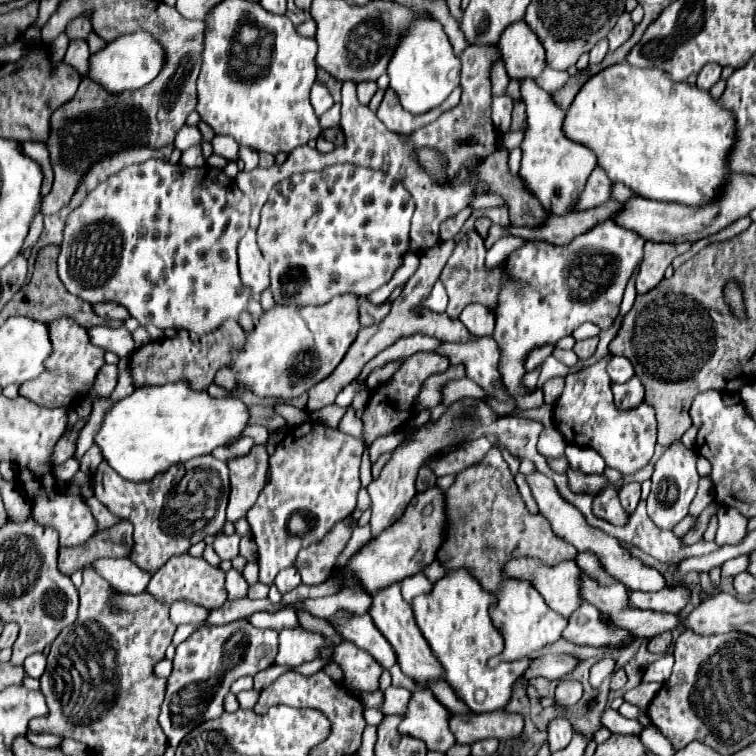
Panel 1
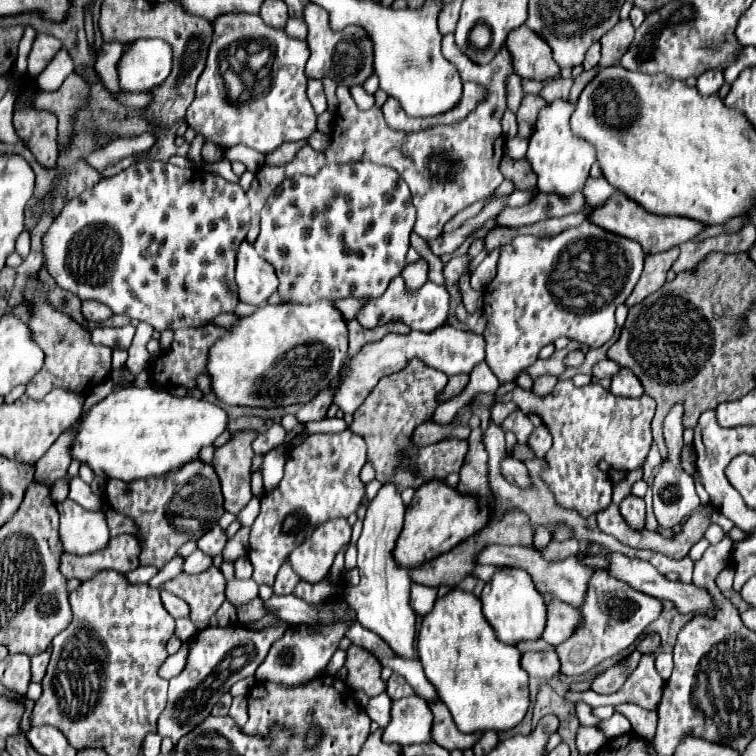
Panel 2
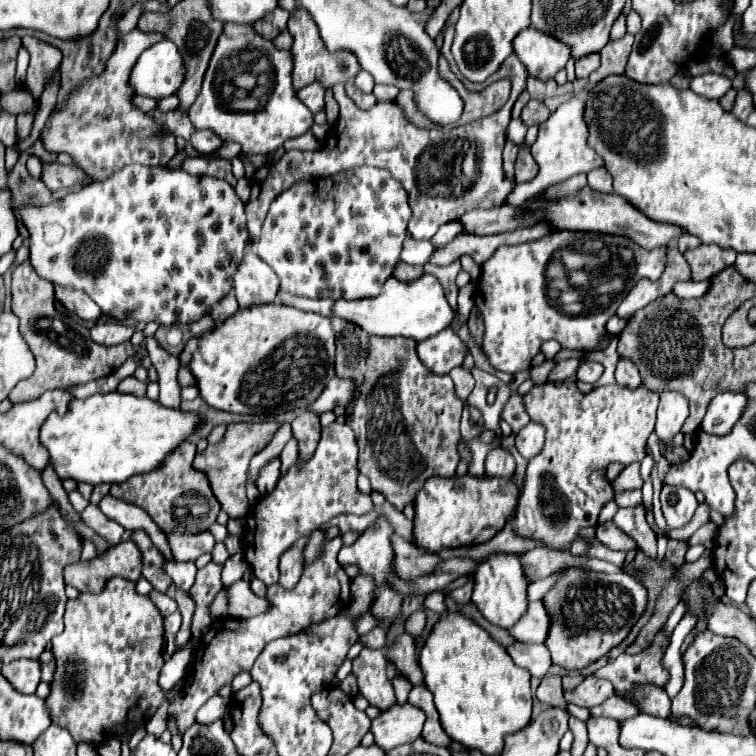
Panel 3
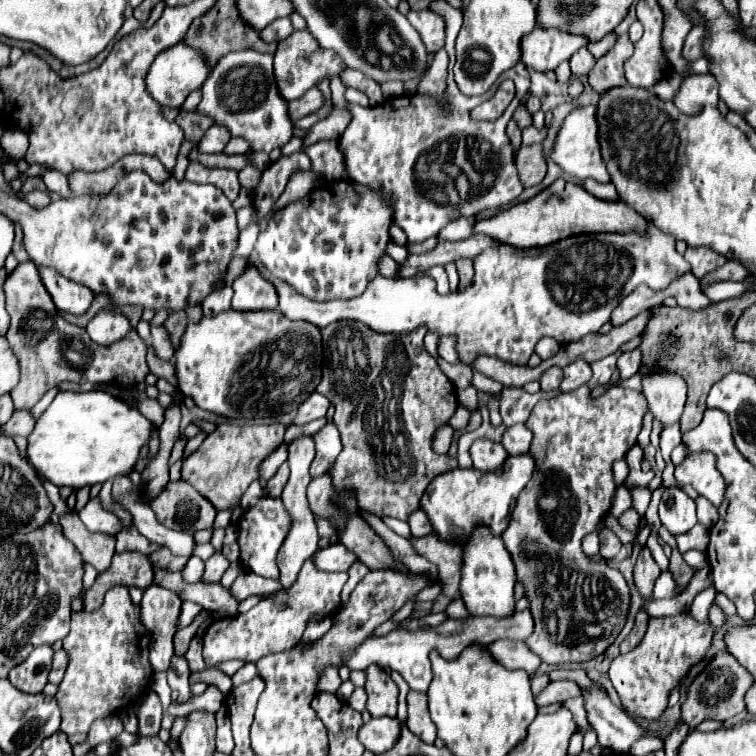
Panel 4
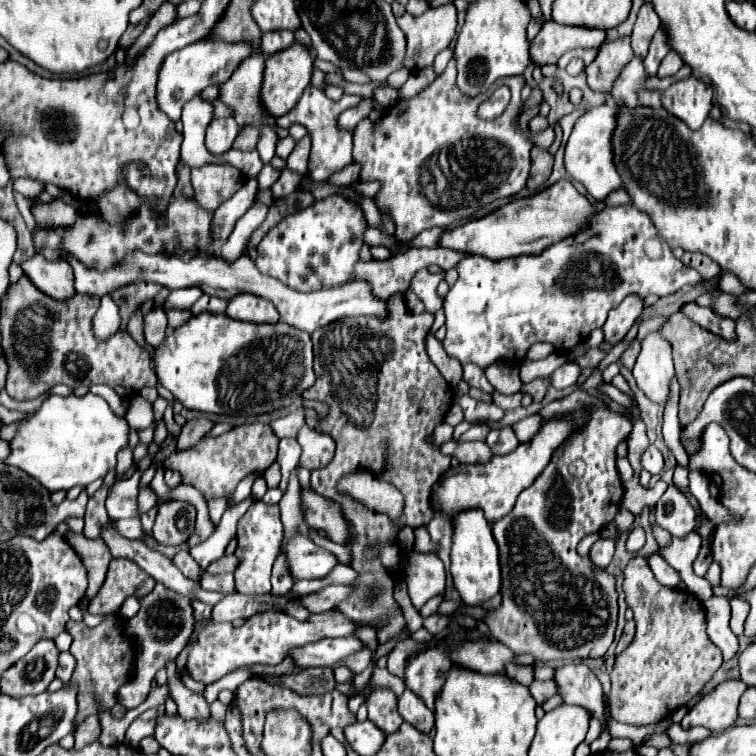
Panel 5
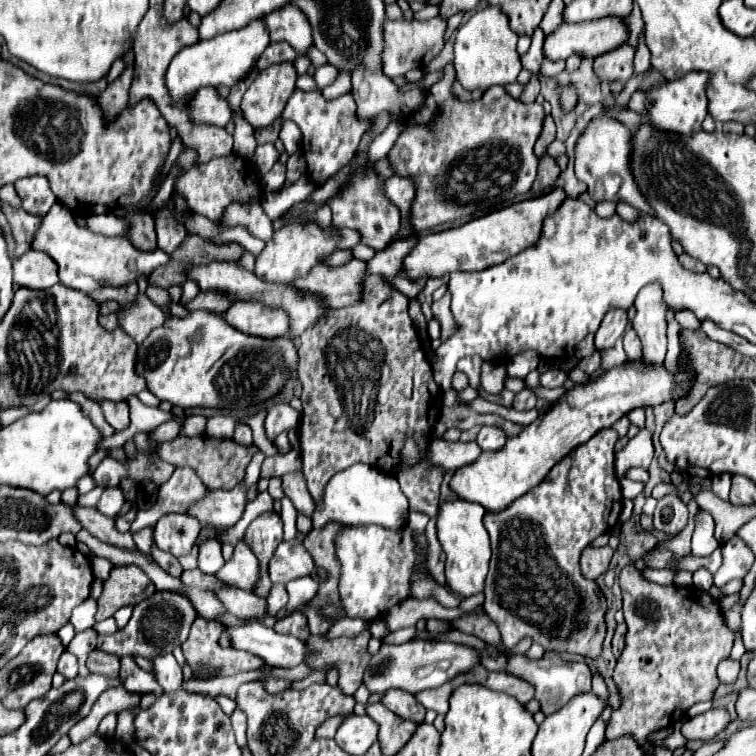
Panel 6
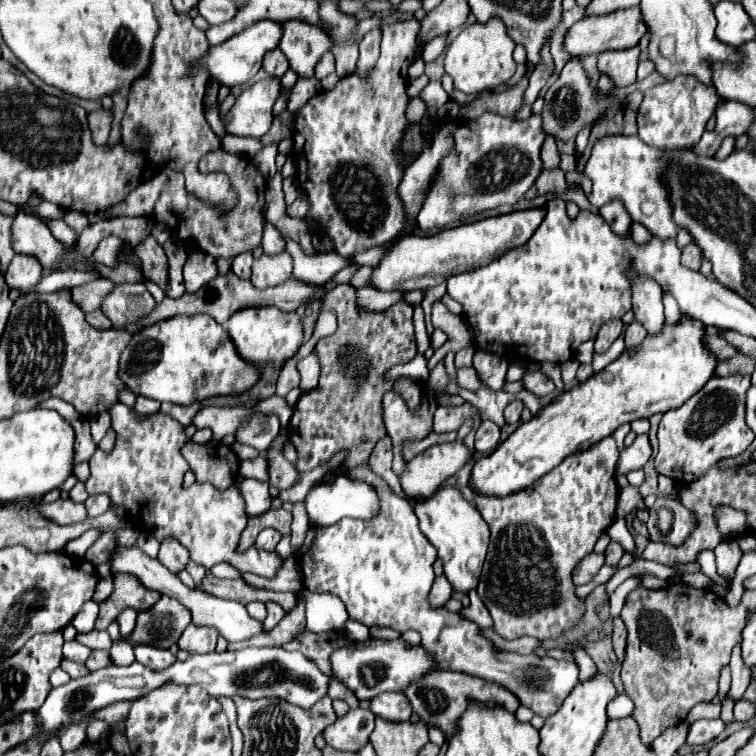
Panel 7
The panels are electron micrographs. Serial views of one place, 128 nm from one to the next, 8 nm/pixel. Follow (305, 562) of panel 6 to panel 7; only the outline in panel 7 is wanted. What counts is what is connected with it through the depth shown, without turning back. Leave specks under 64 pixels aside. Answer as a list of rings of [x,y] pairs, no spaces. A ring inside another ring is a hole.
[[[122,402],[110,408],[110,416],[112,428],[118,434],[118,444],[110,454],[98,448],[90,458],[90,478],[86,482],[88,494],[108,494],[112,504],[126,506],[132,518],[140,518],[144,506],[148,506],[150,524],[138,526],[150,530],[158,540],[164,536],[176,536],[190,550],[190,558],[204,568],[212,568],[214,564],[228,560],[240,572],[252,572],[268,578],[276,576],[276,572],[284,566],[284,558],[278,552],[266,552],[254,546],[244,554],[236,552],[238,538],[248,520],[240,494],[240,480],[244,480],[244,476],[236,478],[236,482],[224,492],[212,484],[182,488],[182,476],[188,470],[188,462],[180,456],[180,444],[188,440],[184,436],[184,426],[162,412],[156,412],[148,420],[140,422]],[[114,472],[118,474],[116,478],[112,478]]]

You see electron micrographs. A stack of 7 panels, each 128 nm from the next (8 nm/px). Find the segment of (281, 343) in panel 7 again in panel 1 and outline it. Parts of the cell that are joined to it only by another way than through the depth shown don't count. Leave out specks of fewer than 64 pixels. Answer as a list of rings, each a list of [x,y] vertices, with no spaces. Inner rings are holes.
[[[250,228],[238,246],[238,266],[240,276],[244,284],[252,288],[254,296],[260,296],[264,288],[268,288],[268,262],[262,256],[258,242],[256,242],[256,230]]]

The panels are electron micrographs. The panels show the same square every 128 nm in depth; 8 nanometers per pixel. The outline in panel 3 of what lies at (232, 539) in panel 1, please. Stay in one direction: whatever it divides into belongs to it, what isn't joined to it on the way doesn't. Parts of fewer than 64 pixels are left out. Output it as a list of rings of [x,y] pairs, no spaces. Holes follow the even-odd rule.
[[[208,530],[188,536],[166,536],[166,538],[170,542],[176,560],[196,560],[198,556],[212,552],[216,546],[216,540]]]

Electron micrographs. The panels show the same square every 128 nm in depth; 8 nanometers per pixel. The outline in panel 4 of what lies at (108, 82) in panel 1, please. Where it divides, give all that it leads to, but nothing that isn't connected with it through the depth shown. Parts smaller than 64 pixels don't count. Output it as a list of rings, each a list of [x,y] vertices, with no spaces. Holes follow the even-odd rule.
[[[174,44],[172,48],[160,52],[154,62],[148,68],[148,74],[144,78],[146,82],[146,90],[148,94],[160,104],[160,106],[170,106],[170,108],[180,108],[180,104],[186,100],[186,96],[194,90],[198,90],[206,76],[208,76],[210,68],[206,68],[204,64],[204,56],[200,52],[196,52],[194,48],[186,46],[186,44]]]

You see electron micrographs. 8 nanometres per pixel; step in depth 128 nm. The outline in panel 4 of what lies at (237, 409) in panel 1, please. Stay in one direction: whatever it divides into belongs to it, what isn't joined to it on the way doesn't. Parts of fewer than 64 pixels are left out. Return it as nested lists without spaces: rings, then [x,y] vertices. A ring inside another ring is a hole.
[[[58,392],[48,410],[38,418],[32,436],[28,436],[28,460],[56,486],[82,488],[96,482],[102,484],[116,476],[128,476],[134,470],[140,450],[150,442],[154,430],[158,430],[154,422],[108,392]]]

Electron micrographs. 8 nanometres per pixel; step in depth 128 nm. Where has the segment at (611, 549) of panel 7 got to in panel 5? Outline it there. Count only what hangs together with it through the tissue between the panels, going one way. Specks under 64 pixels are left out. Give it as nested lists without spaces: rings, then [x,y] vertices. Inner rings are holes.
[[[634,558],[628,562],[624,570],[624,592],[626,592],[628,606],[634,610],[636,636],[630,642],[630,646],[616,656],[616,662],[610,674],[612,692],[610,692],[608,704],[614,720],[646,726],[670,716],[676,706],[682,706],[694,696],[698,696],[702,686],[712,678],[712,674],[722,664],[722,652],[706,634],[706,614],[704,614],[702,602],[698,602],[698,598],[688,590],[662,586],[656,580],[654,572],[650,570],[646,558]]]

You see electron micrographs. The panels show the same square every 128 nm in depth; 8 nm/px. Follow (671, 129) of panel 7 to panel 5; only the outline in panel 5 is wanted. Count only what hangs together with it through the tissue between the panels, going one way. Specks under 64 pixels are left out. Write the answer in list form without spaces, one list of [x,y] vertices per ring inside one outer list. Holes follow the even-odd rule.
[[[694,76],[674,82],[662,94],[662,104],[690,128],[700,128],[712,108],[712,86]]]

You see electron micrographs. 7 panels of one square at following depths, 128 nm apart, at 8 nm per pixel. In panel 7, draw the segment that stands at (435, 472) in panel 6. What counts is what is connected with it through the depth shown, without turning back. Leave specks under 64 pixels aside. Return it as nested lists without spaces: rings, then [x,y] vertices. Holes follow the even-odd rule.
[[[338,284],[324,296],[322,310],[334,310],[338,316],[338,330],[320,338],[314,354],[320,362],[320,380],[316,388],[302,392],[288,424],[288,438],[296,446],[298,472],[308,472],[328,464],[338,452],[346,452],[338,468],[328,470],[318,484],[324,484],[334,472],[356,468],[368,462],[378,440],[386,438],[386,424],[382,418],[382,398],[386,392],[396,392],[404,398],[408,410],[422,406],[424,388],[414,378],[388,380],[386,372],[396,364],[406,364],[416,356],[416,340],[412,326],[412,306],[404,300],[392,304],[384,312],[362,310],[352,284]]]

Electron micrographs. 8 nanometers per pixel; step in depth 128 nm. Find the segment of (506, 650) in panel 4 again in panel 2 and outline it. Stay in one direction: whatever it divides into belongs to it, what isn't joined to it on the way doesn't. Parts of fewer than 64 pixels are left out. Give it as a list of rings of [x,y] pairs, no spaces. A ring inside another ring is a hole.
[[[528,652],[522,654],[522,668],[534,678],[554,678],[560,674],[560,658],[556,652]]]

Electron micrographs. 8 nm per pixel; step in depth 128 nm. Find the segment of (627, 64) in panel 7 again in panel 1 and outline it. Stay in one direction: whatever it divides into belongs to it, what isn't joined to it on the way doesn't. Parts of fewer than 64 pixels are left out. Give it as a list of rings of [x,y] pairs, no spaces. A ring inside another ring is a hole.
[[[624,12],[624,14],[618,18],[618,22],[616,22],[616,26],[612,28],[612,32],[608,34],[610,50],[616,50],[620,44],[624,44],[624,42],[630,38],[632,30],[634,30],[632,18],[630,18],[630,14],[628,14],[628,12]]]

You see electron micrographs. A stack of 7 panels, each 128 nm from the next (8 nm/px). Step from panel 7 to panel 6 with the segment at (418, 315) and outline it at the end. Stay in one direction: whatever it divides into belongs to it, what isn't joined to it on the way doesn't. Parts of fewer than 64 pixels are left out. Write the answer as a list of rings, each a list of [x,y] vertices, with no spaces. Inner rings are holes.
[[[398,275],[396,276],[384,276],[396,290],[402,292],[406,297],[410,300],[417,299],[418,294],[422,291],[424,284],[427,280],[426,277],[420,278],[417,282],[413,283],[406,278],[400,278]],[[414,286],[414,289],[413,287]]]

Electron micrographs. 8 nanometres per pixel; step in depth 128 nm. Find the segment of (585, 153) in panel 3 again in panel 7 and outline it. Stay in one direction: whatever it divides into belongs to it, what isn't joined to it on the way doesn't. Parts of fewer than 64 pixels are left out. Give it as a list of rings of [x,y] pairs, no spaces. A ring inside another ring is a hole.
[[[610,134],[596,140],[592,154],[586,162],[584,174],[592,180],[592,192],[588,196],[590,204],[600,208],[612,200],[620,200],[632,220],[644,224],[654,236],[676,238],[678,228],[672,222],[672,208],[668,202],[668,192],[662,182],[666,156],[658,148],[650,148],[638,136]]]

